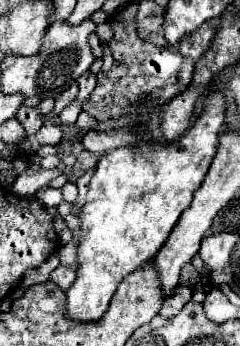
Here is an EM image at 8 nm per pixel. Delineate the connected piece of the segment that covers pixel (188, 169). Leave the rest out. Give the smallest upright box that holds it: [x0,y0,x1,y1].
[64,95,224,323]

